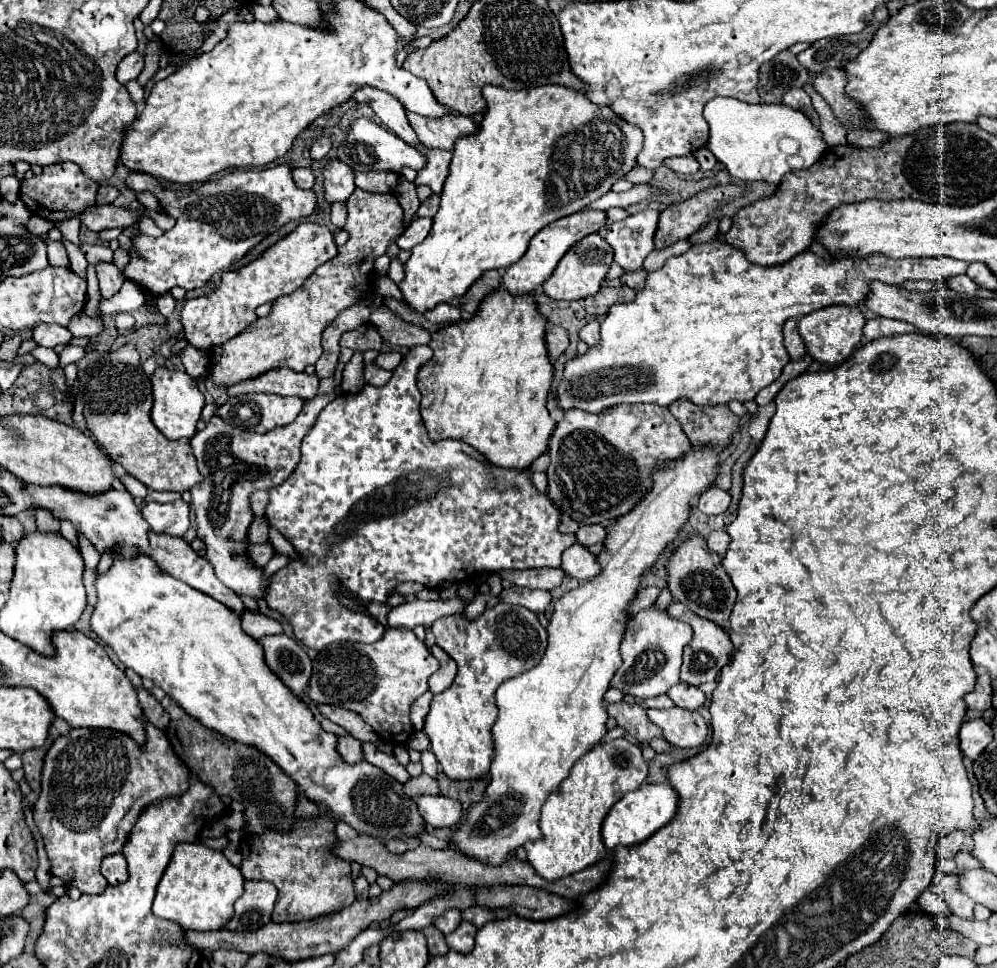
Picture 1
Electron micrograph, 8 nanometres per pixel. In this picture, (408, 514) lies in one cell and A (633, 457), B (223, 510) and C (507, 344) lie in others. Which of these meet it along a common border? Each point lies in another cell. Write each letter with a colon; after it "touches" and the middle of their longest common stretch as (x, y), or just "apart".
A: touches (554, 503)
B: touches (300, 445)
C: touches (452, 438)

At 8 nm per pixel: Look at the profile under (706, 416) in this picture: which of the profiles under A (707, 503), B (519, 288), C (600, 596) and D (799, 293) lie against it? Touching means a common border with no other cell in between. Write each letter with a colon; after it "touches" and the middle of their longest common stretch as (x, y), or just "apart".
A: apart
B: apart
C: touches (712, 444)
D: touches (694, 403)

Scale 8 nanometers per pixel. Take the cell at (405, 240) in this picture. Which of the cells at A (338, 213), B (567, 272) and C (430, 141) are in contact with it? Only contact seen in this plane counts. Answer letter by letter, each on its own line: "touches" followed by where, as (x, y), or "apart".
A: apart
B: apart
C: apart

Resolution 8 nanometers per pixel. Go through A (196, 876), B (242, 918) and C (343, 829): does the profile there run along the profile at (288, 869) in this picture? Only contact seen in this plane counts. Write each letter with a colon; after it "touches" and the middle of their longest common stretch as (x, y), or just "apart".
A: touches (241, 873)
B: touches (273, 885)
C: touches (334, 831)

